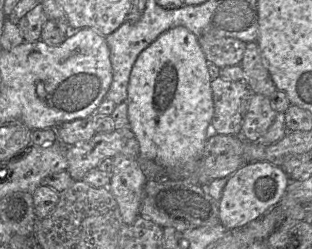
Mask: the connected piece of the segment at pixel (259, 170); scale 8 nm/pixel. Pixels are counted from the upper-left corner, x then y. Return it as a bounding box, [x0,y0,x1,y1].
[219,161,291,229]

